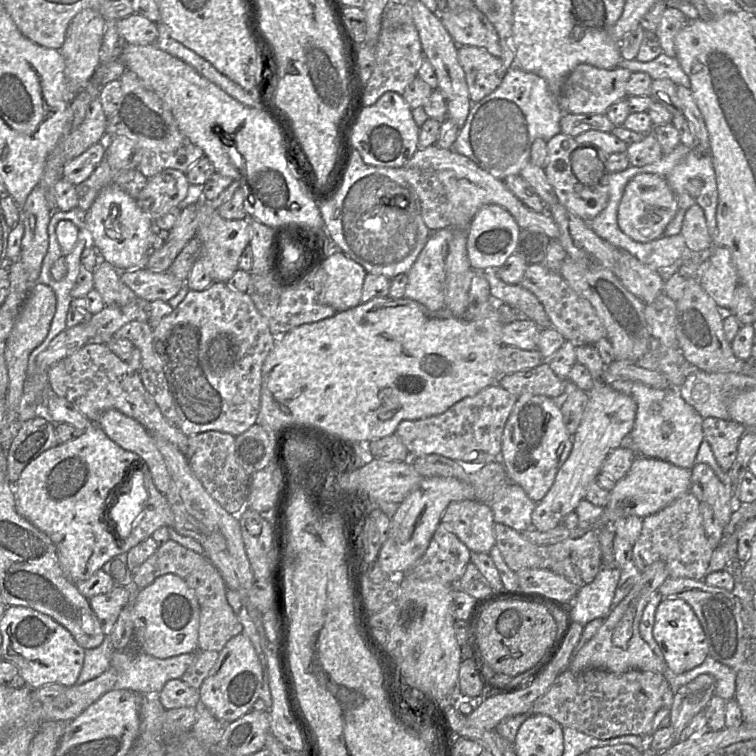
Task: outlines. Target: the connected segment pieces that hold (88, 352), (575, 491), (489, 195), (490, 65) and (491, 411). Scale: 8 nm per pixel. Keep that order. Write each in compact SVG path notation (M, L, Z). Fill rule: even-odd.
M88 343L60 360L48 370L47 381L51 395L65 398L90 421L95 422L106 410L115 409L136 420L150 433L163 437L183 454L187 451L189 436L164 417L154 399L145 389L139 371L132 369L106 344Z
M598 385L588 394L588 402L578 429L572 436L571 452L559 469L554 482L546 495L536 503L531 515L532 527L539 531L547 531L558 526L565 515L574 512L578 503L585 498L588 486L595 482L600 474L601 466L606 456L620 447L622 439L632 430L636 414L636 402L624 393L614 390L609 385Z
M436 145L418 149L405 164L404 179L416 193L426 226L433 232L445 227L466 230L476 213L487 204L497 204L506 209L517 222L520 230L542 232L550 239L559 238L559 229L546 211L535 212L526 207L498 178L481 169L468 157L451 149Z
M459 46L457 53L465 73L469 98L472 103L477 103L501 84L507 69L498 57L484 48Z
M492 384L473 396L463 398L441 414L417 420L401 421L396 428L395 434L413 457L438 454L466 466L483 467L485 464L501 458L504 426L517 399L516 395L500 385Z

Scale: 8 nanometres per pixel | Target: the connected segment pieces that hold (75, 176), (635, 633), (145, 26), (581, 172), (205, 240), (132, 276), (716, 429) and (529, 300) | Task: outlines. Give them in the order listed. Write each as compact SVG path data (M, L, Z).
M105 141L91 145L81 155L64 164L63 177L73 185L78 185L89 177L104 159L104 154Z
M658 560L641 572L639 581L628 596L604 618L597 633L585 643L573 656L568 669L581 672L587 669L602 669L615 674L630 670L640 670L664 674L667 671L665 661L654 654L648 644L641 638L639 625L642 613L652 594L668 578L666 565Z
M138 14L117 20L116 26L127 45L154 44L158 37L158 24Z
M592 146L574 150L571 154L571 168L577 179L586 186L595 186L607 174L604 157L600 157Z
M201 198L197 203L197 232L196 237L201 242L199 261L214 283L226 283L238 270L238 261L249 246L250 230L247 219L225 220L217 209L211 206L211 201Z
M147 268L122 271L120 280L138 297L148 302L169 301L184 286L184 282L171 272L156 272Z
M707 417L702 421L704 440L711 447L718 465L725 471L736 459L740 439L748 427L732 420Z
M496 270L482 272L490 286L491 298L498 302L498 312L503 324L516 320L532 320L541 328L550 327L548 316L534 294L519 284L502 281Z

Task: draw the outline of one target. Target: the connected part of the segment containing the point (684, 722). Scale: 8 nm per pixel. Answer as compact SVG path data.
M704 674L682 686L675 694L669 715L669 725L680 735L691 720L710 702L714 696L716 680Z

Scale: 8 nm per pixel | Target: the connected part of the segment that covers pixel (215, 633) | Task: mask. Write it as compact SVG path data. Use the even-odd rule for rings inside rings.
M208 559L198 564L185 581L194 591L200 608L198 649L219 652L231 638L242 633L243 630L237 614L226 599L227 587L218 570Z

